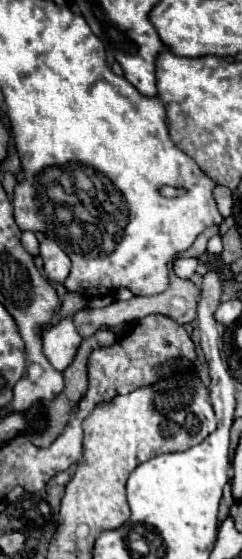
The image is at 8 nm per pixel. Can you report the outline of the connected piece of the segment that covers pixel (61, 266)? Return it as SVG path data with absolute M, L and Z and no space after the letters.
M44 237L40 241L40 257L43 260L44 274L50 281L64 283L66 275L70 273L70 257L54 243L52 239Z

